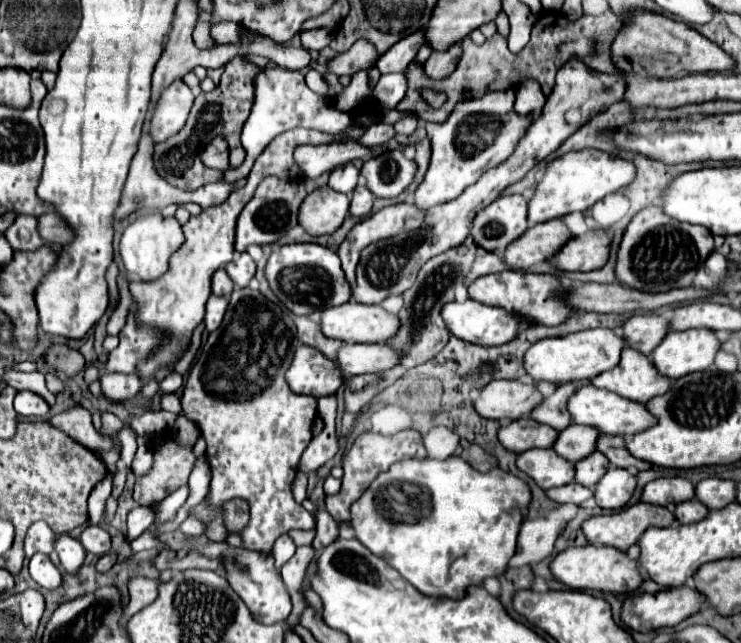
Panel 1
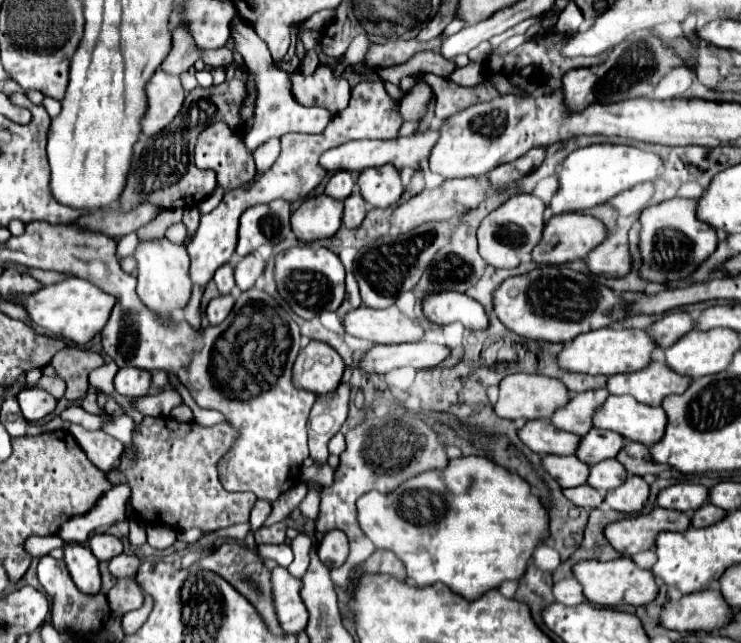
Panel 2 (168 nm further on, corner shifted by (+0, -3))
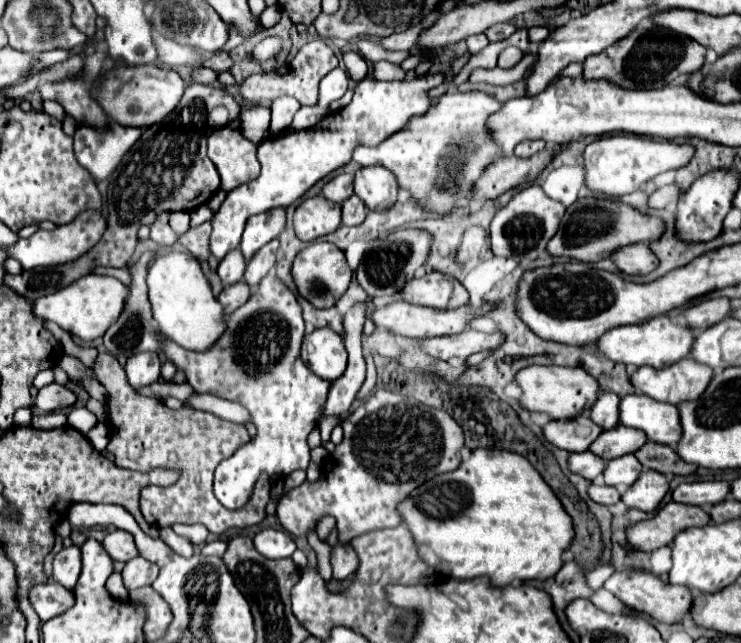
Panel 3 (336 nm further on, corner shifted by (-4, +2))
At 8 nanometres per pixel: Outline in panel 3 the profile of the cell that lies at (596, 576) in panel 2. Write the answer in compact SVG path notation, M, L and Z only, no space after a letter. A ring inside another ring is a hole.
M616 570L604 582L604 588L610 590L614 596L618 596L632 610L648 614L654 620L664 622L664 624L682 624L690 616L690 608L694 602L694 596L686 586L666 584L652 572L644 572L644 570Z

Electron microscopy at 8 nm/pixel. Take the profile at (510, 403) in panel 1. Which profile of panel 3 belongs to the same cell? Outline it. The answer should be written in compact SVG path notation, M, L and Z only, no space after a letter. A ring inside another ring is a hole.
M528 366L518 372L516 380L524 390L520 404L530 412L548 412L554 420L568 420L584 414L596 402L600 394L600 386L594 376L588 376L584 368L568 368L568 366Z

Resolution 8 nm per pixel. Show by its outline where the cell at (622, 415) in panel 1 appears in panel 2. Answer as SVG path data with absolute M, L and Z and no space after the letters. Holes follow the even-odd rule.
M610 395L592 415L592 423L598 429L620 433L626 441L654 445L664 435L666 413L662 407L642 405L628 395Z

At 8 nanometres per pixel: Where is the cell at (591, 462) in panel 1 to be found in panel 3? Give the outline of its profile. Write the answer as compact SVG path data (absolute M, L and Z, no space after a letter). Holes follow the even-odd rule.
M626 454L626 456L620 456L616 460L610 460L602 476L604 476L604 482L608 486L626 488L638 480L640 472L642 472L642 464L636 460L636 456Z

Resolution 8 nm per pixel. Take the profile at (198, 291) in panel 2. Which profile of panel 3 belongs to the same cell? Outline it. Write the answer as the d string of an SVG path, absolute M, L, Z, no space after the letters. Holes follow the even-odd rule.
M210 222L200 224L194 230L188 230L178 242L182 244L182 248L186 248L188 252L192 252L200 262L208 260L210 252L208 252L208 240L210 240Z

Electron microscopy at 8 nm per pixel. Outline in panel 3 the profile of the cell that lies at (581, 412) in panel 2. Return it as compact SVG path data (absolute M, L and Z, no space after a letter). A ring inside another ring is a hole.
M604 392L598 396L596 404L590 410L590 418L604 430L620 426L620 398L614 392Z

